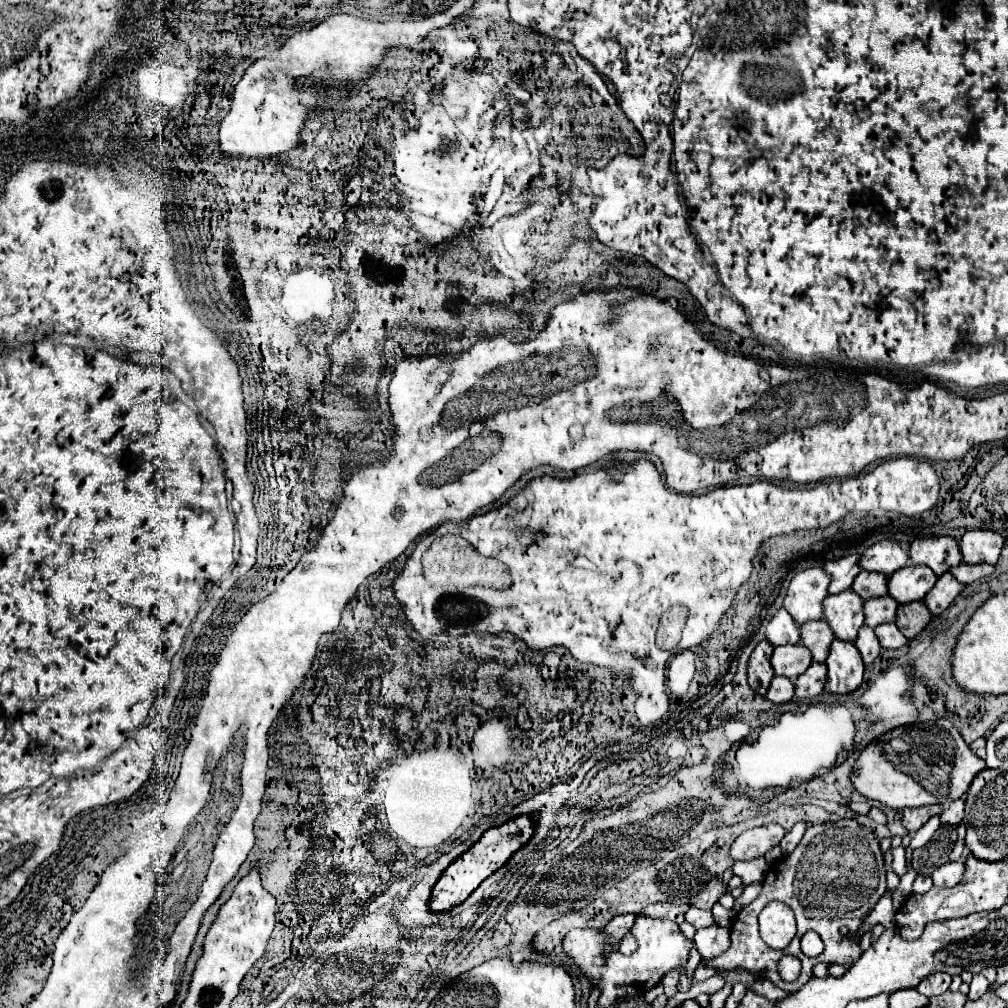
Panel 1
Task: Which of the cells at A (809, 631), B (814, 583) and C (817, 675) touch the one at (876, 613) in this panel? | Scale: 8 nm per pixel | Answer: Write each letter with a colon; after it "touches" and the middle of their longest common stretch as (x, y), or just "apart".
A: apart
B: apart
C: apart

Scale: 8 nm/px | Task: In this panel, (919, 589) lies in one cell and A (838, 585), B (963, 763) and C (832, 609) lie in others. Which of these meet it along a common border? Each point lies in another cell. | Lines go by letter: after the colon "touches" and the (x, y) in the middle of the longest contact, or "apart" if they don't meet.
A: apart
B: apart
C: apart

